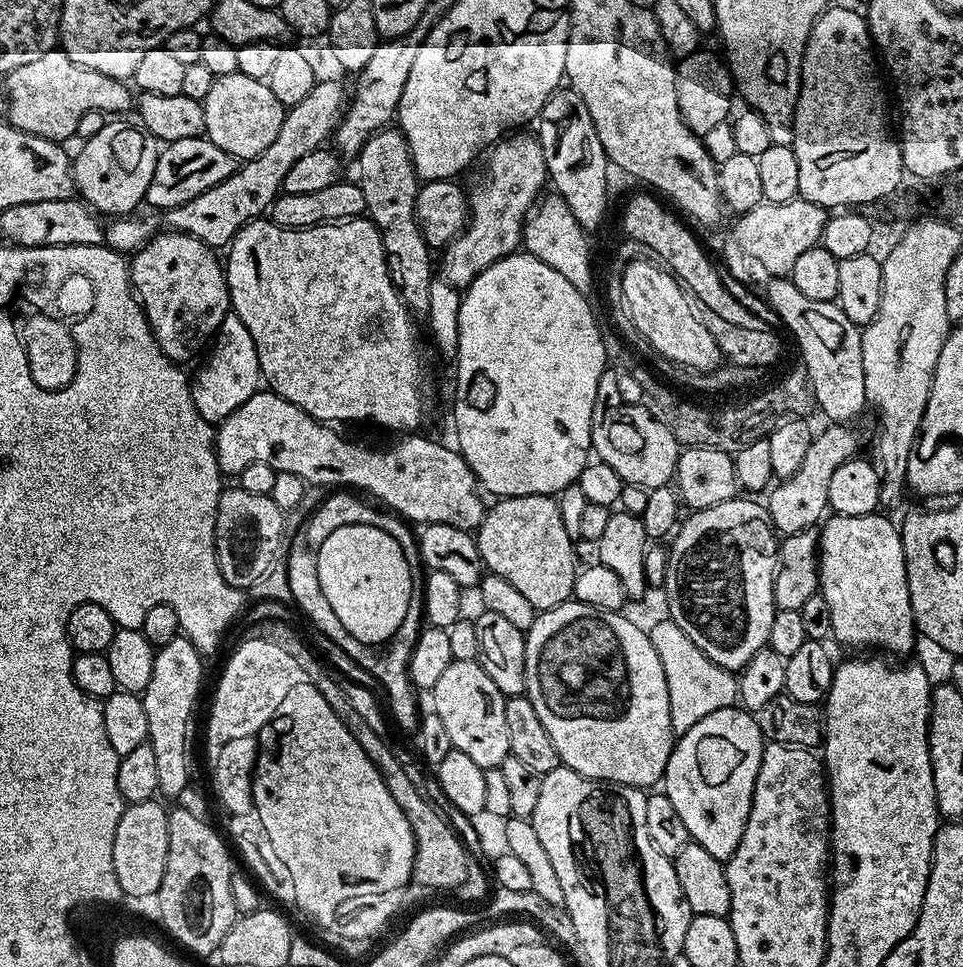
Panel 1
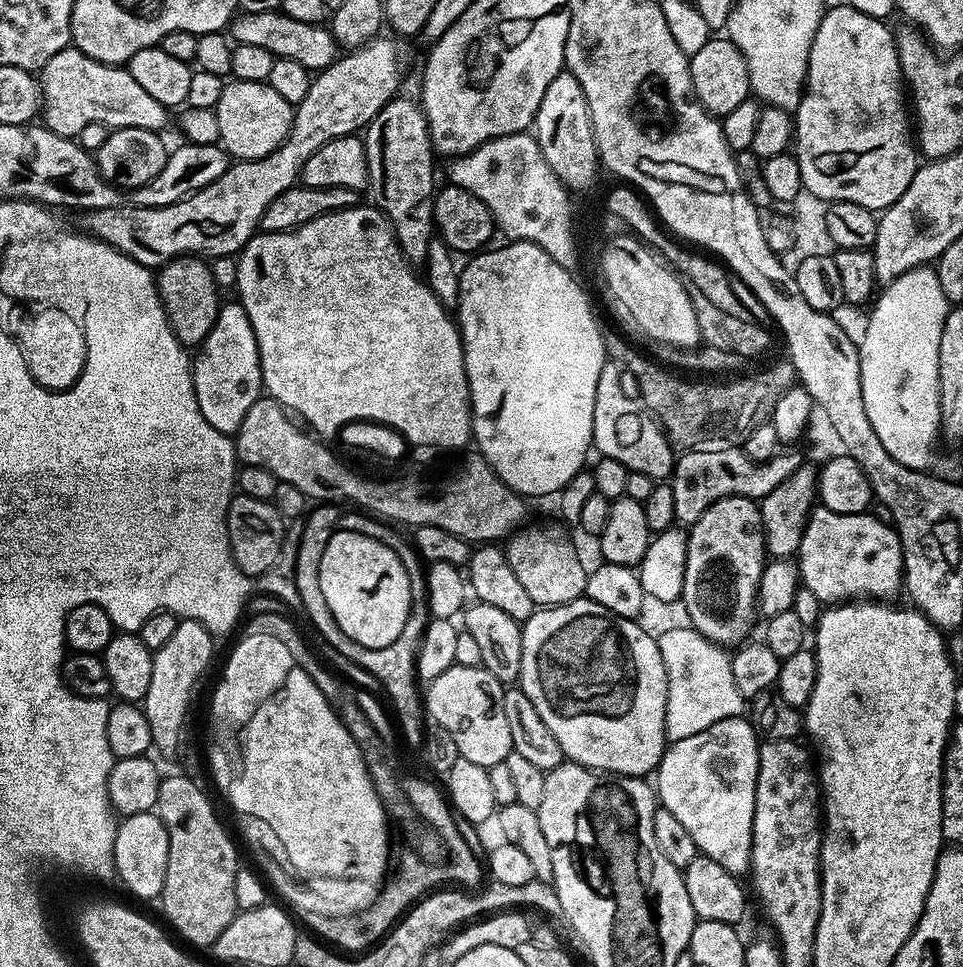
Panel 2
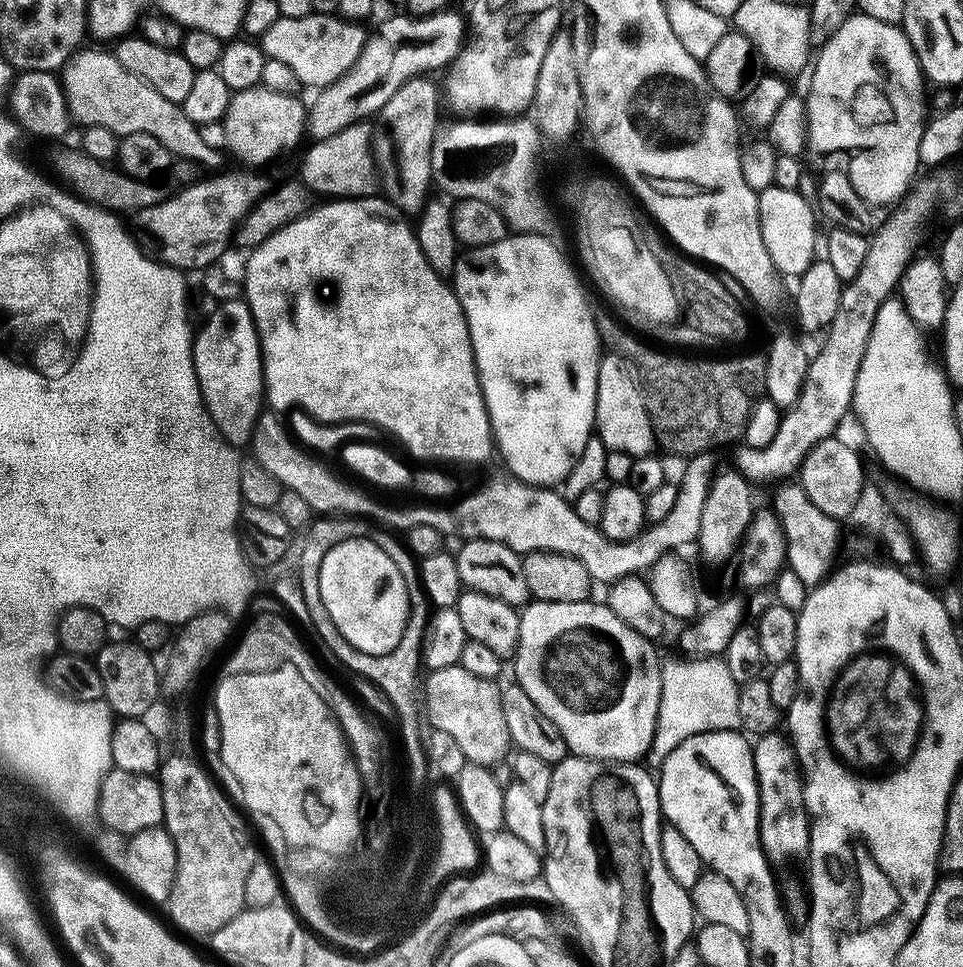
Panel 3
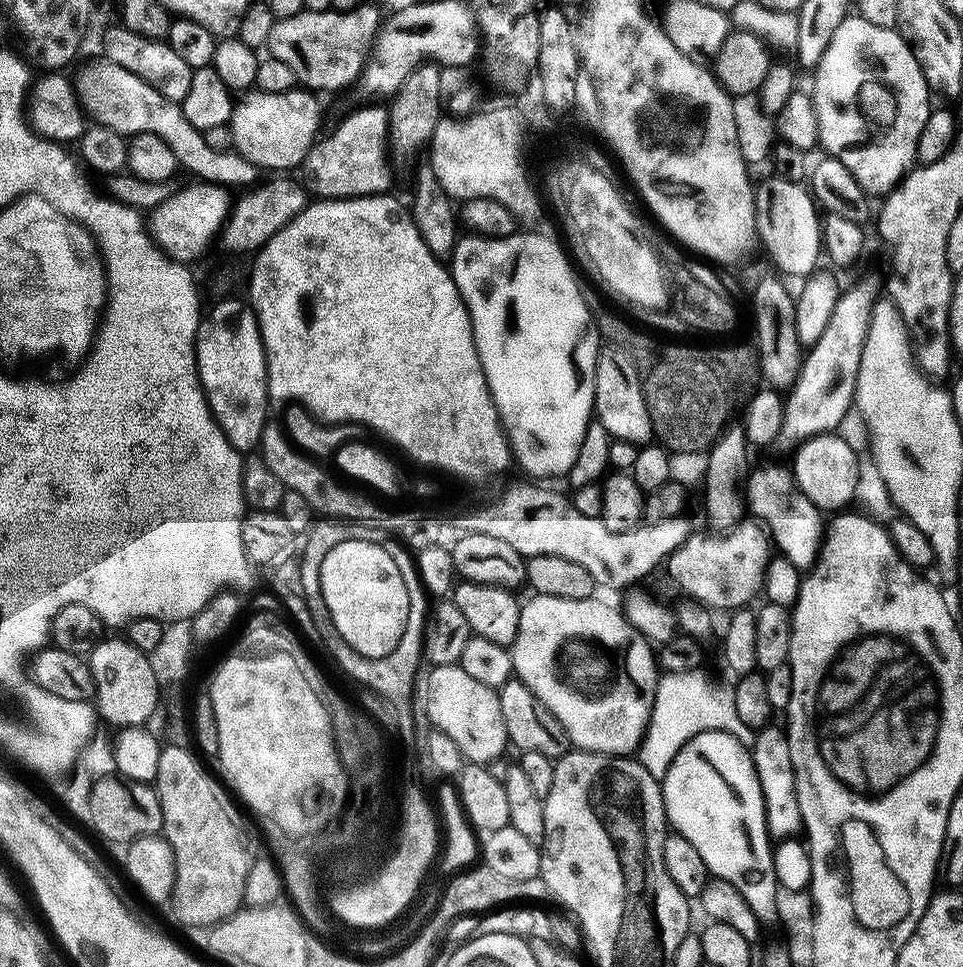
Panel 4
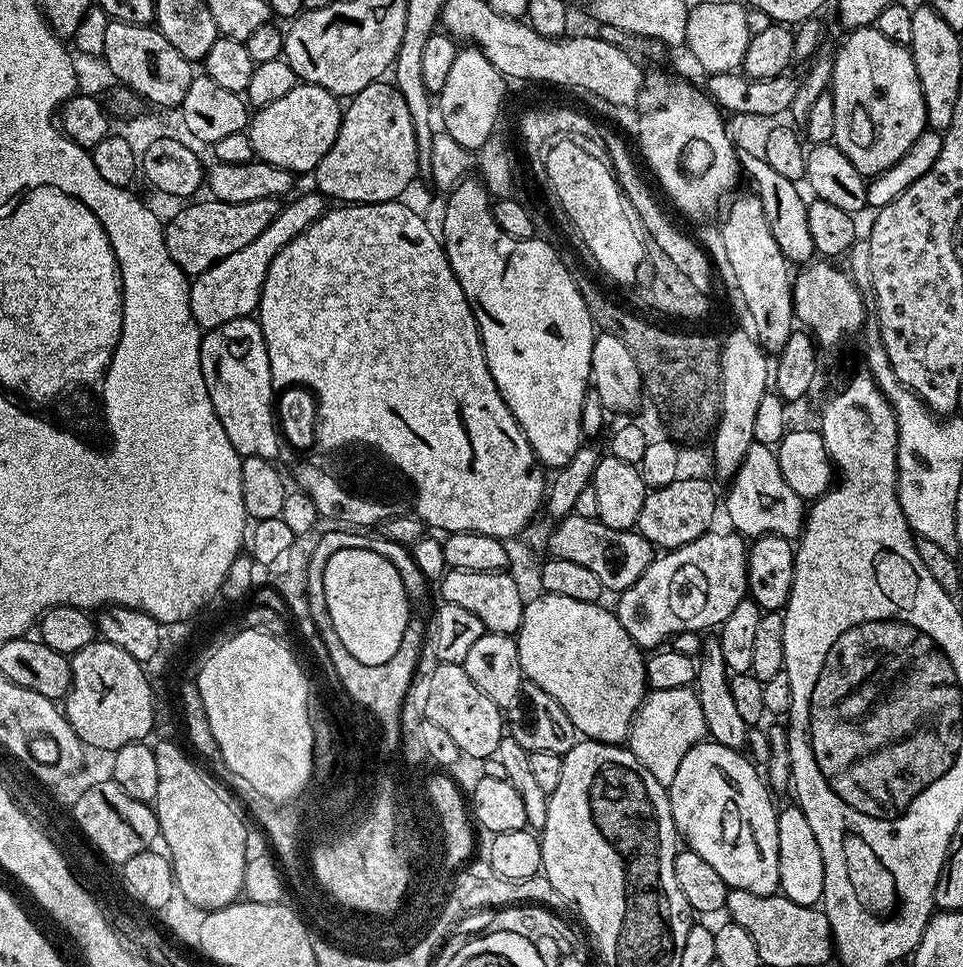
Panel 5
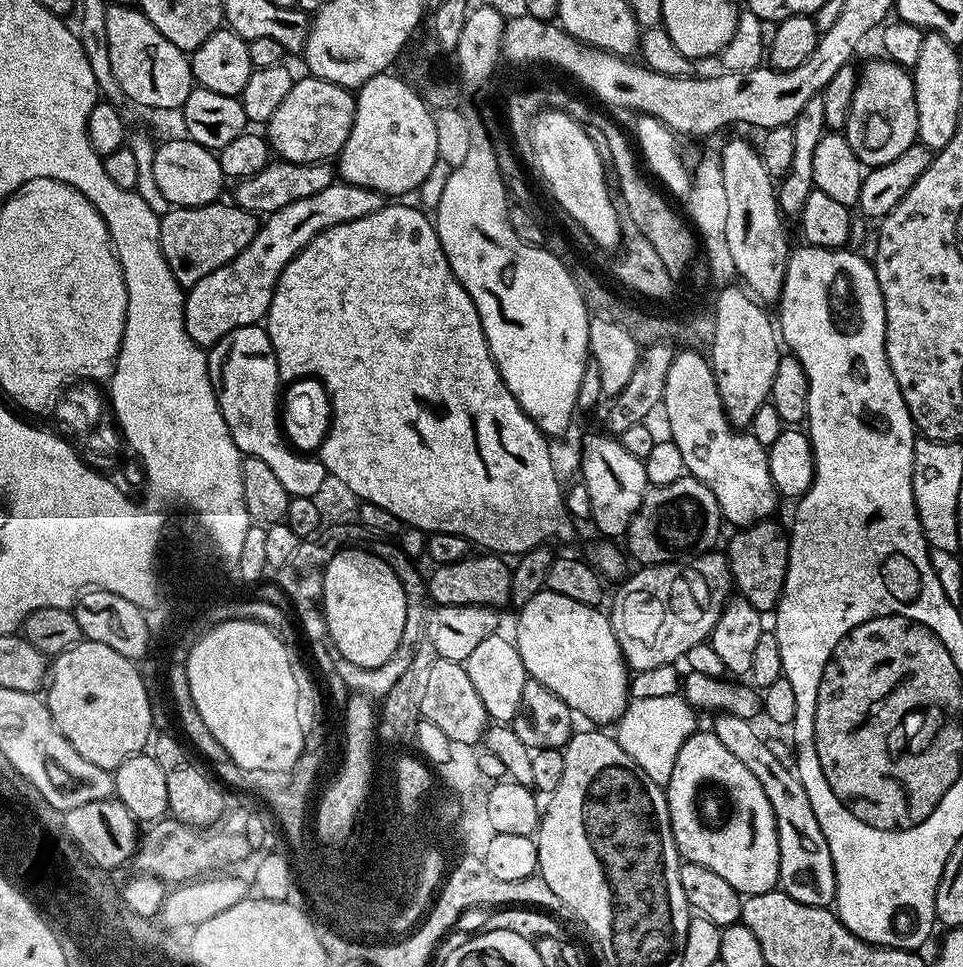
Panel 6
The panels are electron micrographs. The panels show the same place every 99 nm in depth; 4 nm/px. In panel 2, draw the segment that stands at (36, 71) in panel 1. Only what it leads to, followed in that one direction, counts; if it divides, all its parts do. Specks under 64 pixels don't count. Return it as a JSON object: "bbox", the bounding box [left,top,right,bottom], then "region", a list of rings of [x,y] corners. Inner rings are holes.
{"bbox":[38,46,169,138],"region":[[[75,46],[63,48],[42,69],[38,76],[38,83],[42,91],[42,100],[46,105],[46,116],[48,112],[47,127],[60,136],[76,138],[84,126],[91,123],[102,123],[109,129],[118,128],[141,128],[151,132],[163,133],[163,128],[168,124],[169,109],[159,104],[134,78],[128,73],[127,67],[103,64],[94,58],[90,58],[84,52],[80,52]]]}

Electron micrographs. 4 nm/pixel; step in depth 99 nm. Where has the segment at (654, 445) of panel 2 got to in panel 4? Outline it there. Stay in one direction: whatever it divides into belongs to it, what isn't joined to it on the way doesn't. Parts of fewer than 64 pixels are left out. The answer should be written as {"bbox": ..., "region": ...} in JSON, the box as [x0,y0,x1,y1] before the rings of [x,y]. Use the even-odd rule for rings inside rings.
{"bbox":[595,346,653,446],"region":[[[608,346],[596,357],[596,403],[595,419],[606,426],[613,440],[625,440],[637,446],[643,446],[653,439],[650,414],[646,410],[643,398],[643,386],[636,371],[636,363],[629,353]]]}

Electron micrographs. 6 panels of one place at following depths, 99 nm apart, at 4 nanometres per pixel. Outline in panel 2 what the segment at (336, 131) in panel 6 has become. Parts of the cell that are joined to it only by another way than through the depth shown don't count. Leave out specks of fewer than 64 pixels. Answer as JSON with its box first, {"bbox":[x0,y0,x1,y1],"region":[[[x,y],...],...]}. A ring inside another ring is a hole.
{"bbox":[214,79,293,161],"region":[[[233,79],[231,82],[225,83],[222,98],[218,98],[214,111],[218,118],[219,143],[229,157],[235,158],[237,161],[267,158],[275,148],[280,147],[288,139],[288,134],[292,130],[293,105],[288,104],[286,98],[282,98],[282,94],[275,92],[266,82],[259,84]]]}

